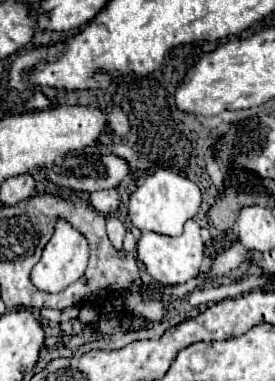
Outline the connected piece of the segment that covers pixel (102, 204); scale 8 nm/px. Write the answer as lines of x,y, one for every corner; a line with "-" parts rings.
105,189
105,191
97,191
97,193
91,193
89,197
89,205
103,213
103,215
109,215
117,209
119,205
119,191
117,189

